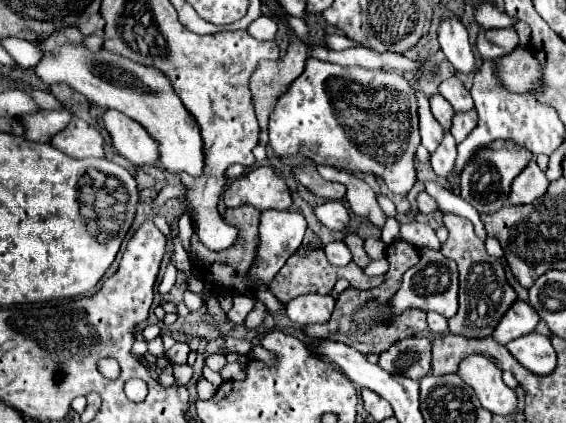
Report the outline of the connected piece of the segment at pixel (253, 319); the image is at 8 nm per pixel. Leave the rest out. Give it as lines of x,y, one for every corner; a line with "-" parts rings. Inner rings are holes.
255,298
255,306
253,306
253,310
247,314
247,318
245,318
245,328
249,328
249,330
255,330
257,326
261,326
261,322
265,320
265,314
267,314
267,308
265,308
265,304
261,302
261,300
257,300

